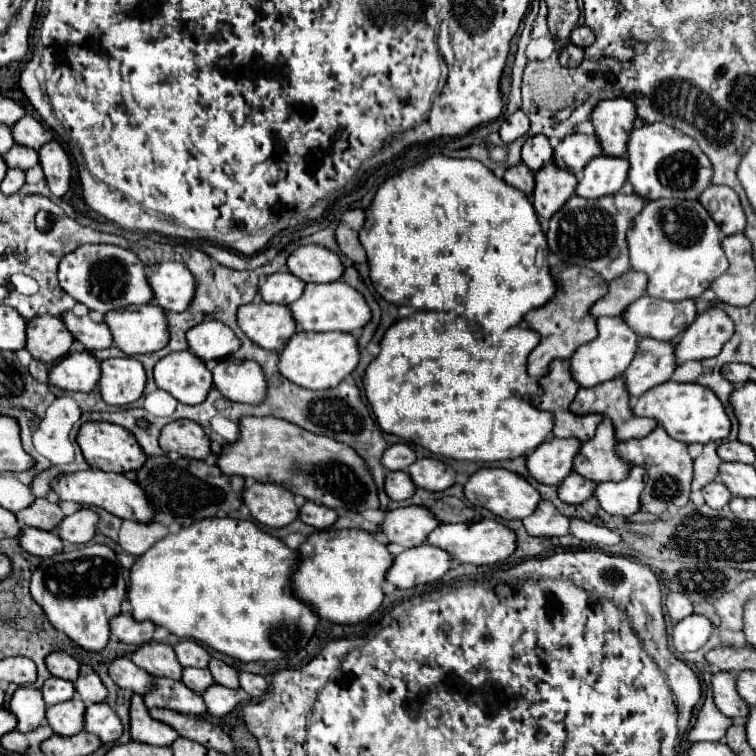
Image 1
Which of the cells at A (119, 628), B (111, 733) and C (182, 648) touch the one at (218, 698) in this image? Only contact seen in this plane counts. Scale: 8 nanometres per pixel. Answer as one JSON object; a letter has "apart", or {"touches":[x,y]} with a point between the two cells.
{"A":"apart","B":"apart","C":"apart"}

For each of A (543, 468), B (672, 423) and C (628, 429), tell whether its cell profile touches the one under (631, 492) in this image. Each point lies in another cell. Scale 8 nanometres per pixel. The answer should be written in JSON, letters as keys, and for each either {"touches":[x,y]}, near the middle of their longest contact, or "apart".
{"A":"apart","B":"apart","C":"apart"}

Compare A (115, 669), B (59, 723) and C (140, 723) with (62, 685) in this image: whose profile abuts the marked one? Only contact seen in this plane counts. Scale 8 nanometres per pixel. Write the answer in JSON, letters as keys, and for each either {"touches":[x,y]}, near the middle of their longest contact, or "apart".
{"A":"apart","B":{"touches":[62,702]},"C":"apart"}

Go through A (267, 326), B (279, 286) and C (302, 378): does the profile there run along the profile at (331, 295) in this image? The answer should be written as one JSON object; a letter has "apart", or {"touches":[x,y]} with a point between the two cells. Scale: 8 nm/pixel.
{"A":{"touches":[293,317]},"B":{"touches":[300,296]},"C":{"touches":[327,331]}}

